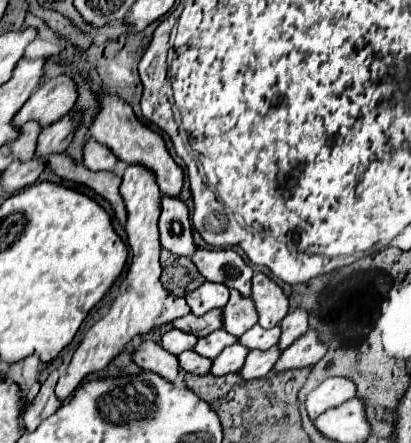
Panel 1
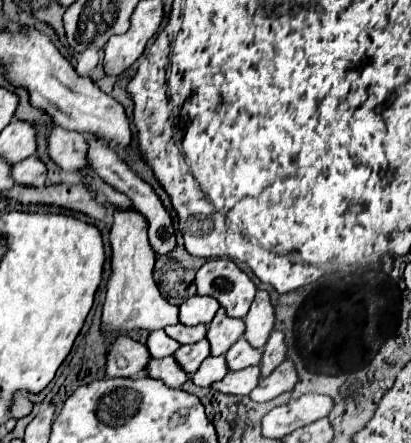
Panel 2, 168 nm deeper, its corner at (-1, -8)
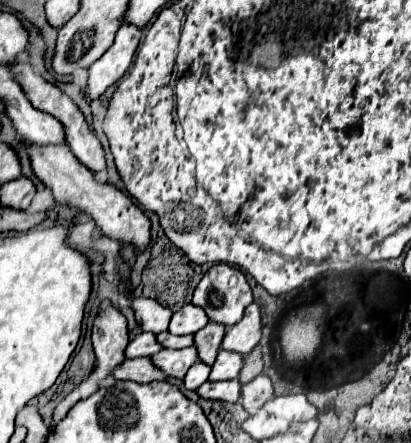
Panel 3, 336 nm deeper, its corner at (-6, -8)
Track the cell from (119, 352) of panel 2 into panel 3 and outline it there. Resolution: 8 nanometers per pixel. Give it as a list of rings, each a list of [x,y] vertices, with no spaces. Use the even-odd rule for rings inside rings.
[[[102,302],[100,314],[96,316],[94,328],[92,328],[92,344],[94,344],[94,352],[96,352],[96,368],[94,368],[94,372],[92,372],[80,386],[76,386],[76,388],[56,406],[56,410],[54,410],[54,422],[62,420],[64,414],[66,414],[78,400],[82,400],[82,398],[86,398],[88,394],[96,392],[96,390],[98,390],[98,382],[102,382],[106,376],[110,376],[110,374],[126,360],[126,346],[128,346],[128,342],[130,342],[130,338],[128,338],[126,318],[124,318],[112,304]]]

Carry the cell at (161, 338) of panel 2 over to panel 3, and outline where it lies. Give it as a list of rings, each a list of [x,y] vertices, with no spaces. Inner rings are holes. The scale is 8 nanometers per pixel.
[[[140,334],[136,336],[130,344],[128,344],[128,356],[136,358],[136,356],[154,356],[162,350],[160,342],[156,340],[154,334]]]

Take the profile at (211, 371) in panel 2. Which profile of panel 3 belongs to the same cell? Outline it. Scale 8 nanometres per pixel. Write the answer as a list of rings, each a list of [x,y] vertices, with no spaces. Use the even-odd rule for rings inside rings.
[[[198,360],[198,362],[188,370],[188,374],[184,376],[184,384],[186,384],[186,388],[190,388],[190,390],[200,388],[200,386],[208,380],[210,370],[212,370],[212,368],[210,368],[208,364],[204,364],[202,360]]]

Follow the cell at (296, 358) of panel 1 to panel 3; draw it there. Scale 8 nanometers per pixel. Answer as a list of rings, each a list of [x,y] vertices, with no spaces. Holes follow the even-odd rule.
[[[262,374],[242,386],[242,404],[250,414],[256,414],[274,396],[276,394],[272,388],[272,380],[266,374]]]

